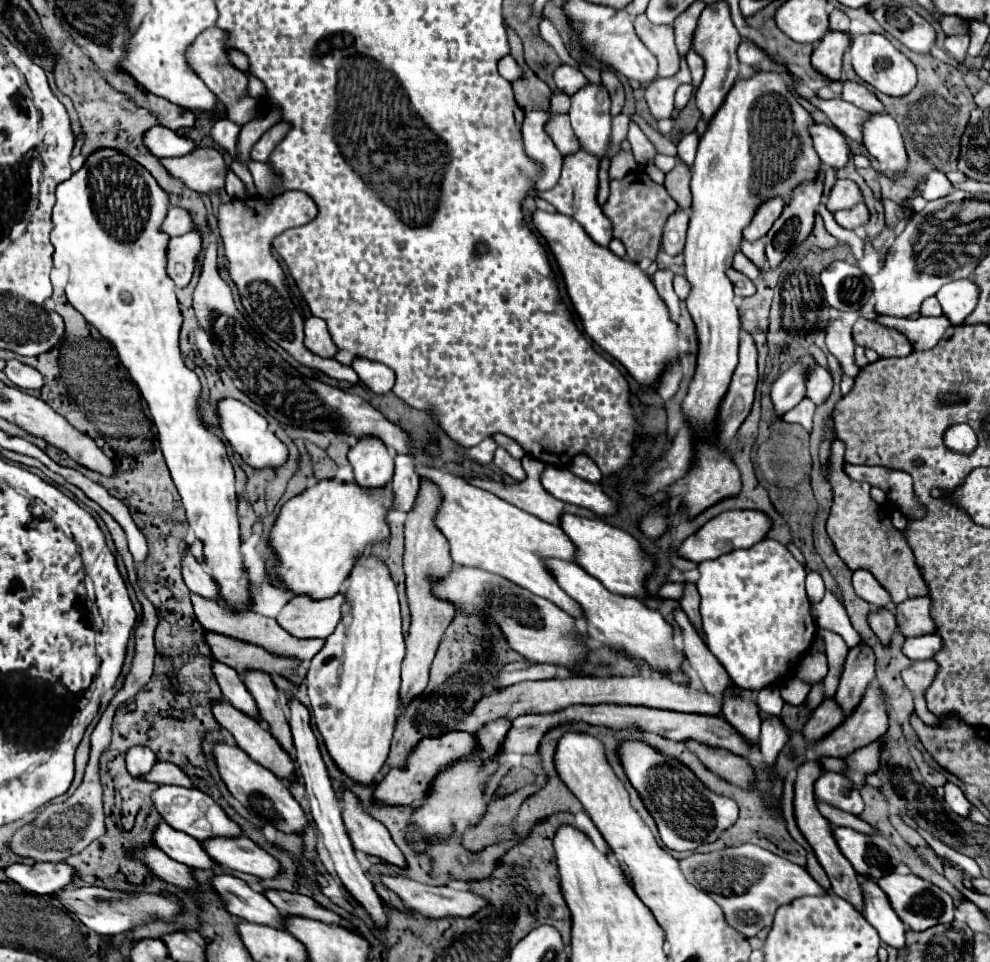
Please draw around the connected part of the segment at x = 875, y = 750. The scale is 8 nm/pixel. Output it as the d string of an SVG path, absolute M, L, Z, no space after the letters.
M869 744L853 752L849 758L845 758L845 762L849 764L847 774L857 786L865 784L865 774L873 774L879 768L879 754L881 754L879 744Z

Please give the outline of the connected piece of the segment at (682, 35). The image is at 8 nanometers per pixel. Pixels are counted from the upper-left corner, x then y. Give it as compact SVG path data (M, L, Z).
M693 2L685 12L681 12L677 16L677 20L673 22L675 28L675 42L677 42L677 50L681 56L687 56L687 52L691 50L691 32L695 32L697 26L697 18L703 12L705 4L703 2Z

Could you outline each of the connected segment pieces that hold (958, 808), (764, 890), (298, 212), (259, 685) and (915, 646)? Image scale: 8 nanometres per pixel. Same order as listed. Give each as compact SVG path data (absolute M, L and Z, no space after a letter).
M951 782L945 784L945 802L947 802L949 808L951 808L953 812L957 812L959 816L969 816L969 808L971 808L969 800L967 800L965 794L961 792L961 788L955 786L955 784L951 784Z
M743 844L709 854L691 854L681 860L681 870L695 888L707 892L723 908L727 922L747 938L755 936L765 926L771 926L775 908L781 904L789 904L801 896L825 894L807 868L755 844Z
M289 190L283 194L277 194L271 198L251 198L251 200L233 200L227 204L221 204L217 220L219 220L219 232L225 246L225 256L229 260L229 274L233 282L239 288L243 308L253 318L253 322L265 332L273 342L283 346L299 364L309 366L313 370L325 372L331 378L347 380L351 384L359 382L357 372L351 366L345 366L337 362L335 358L321 358L309 352L309 348L303 344L303 316L299 314L289 288L285 272L279 264L279 260L273 256L271 246L283 230L293 226L303 226L315 218L315 202L299 190Z
M259 670L247 672L245 686L251 692L251 696L255 698L259 714L269 724L271 734L277 738L279 744L283 744L285 750L289 750L293 744L291 730L289 730L289 724L287 724L287 718L285 718L285 712L279 702L279 694L277 694L277 688L275 688L271 676L267 672L259 672Z
M927 634L927 636L917 636L917 638L907 638L903 652L911 660L927 660L927 658L933 658L941 648L943 648L941 636Z

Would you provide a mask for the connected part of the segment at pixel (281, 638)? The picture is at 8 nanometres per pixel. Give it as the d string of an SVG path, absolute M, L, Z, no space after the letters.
M191 594L191 602L193 602L195 618L203 624L205 630L215 632L215 634L223 634L223 636L229 636L229 638L235 638L235 640L241 640L241 642L261 646L267 652L273 652L277 656L289 656L289 658L297 658L297 660L311 660L311 656L315 656L315 652L319 652L319 648L323 646L323 640L299 640L299 638L283 632L283 628L277 624L275 618L255 614L253 610L235 612L229 606L221 606L221 604L215 604L211 600L203 600L195 594Z

